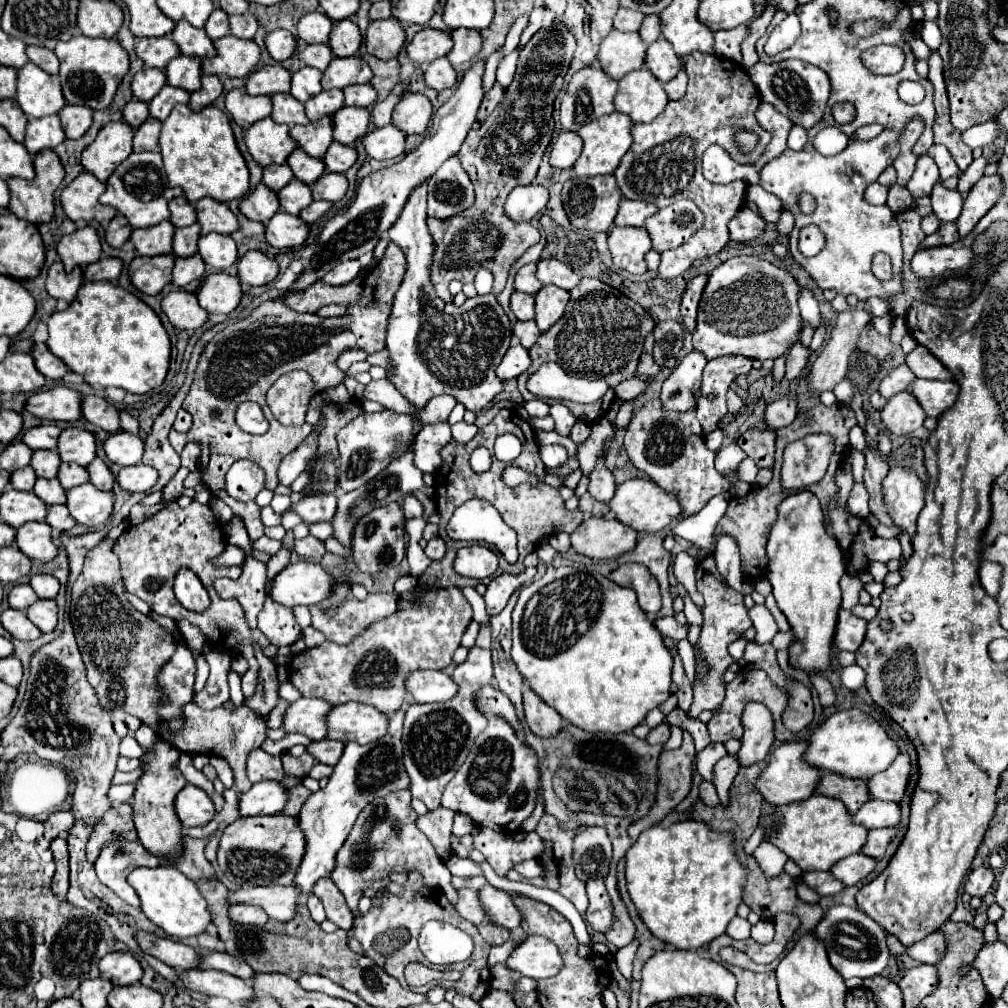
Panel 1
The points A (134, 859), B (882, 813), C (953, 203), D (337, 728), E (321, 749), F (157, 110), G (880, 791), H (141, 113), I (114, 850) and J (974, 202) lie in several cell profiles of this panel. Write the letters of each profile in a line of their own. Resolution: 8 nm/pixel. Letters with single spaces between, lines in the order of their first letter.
A I
B
C
D
E
F
G
H
J

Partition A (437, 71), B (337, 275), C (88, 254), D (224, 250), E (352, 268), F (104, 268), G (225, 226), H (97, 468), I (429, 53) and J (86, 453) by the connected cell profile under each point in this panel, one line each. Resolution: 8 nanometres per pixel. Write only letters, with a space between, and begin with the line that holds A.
A
B E
C
D
F
G
H
I
J

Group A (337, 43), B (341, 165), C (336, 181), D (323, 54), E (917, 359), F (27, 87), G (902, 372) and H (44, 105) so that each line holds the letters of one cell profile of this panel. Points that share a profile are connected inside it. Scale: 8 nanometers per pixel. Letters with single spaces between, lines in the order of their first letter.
A
B
C
D
E
F H
G

